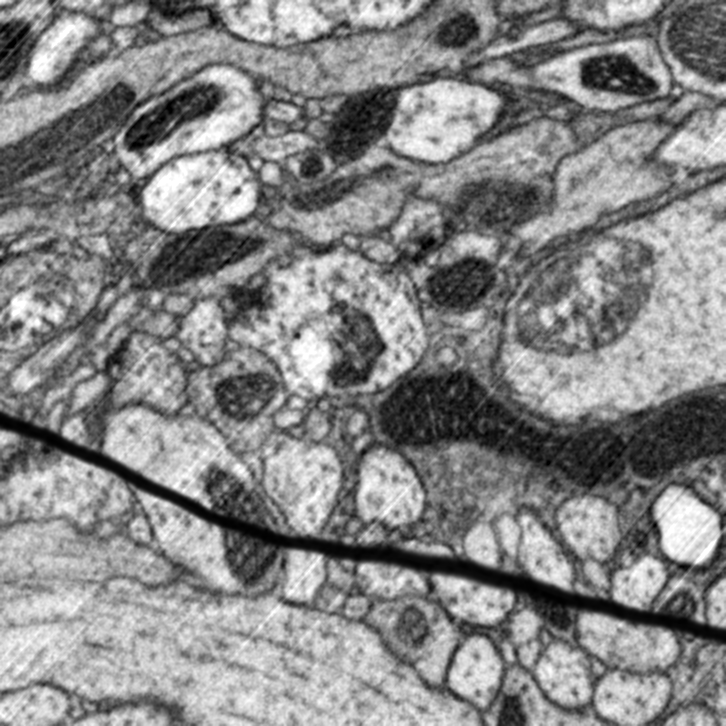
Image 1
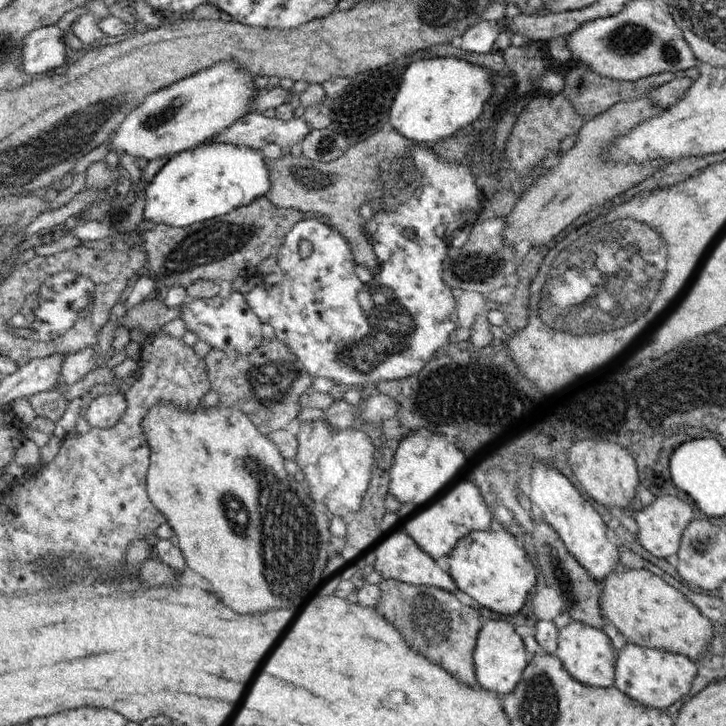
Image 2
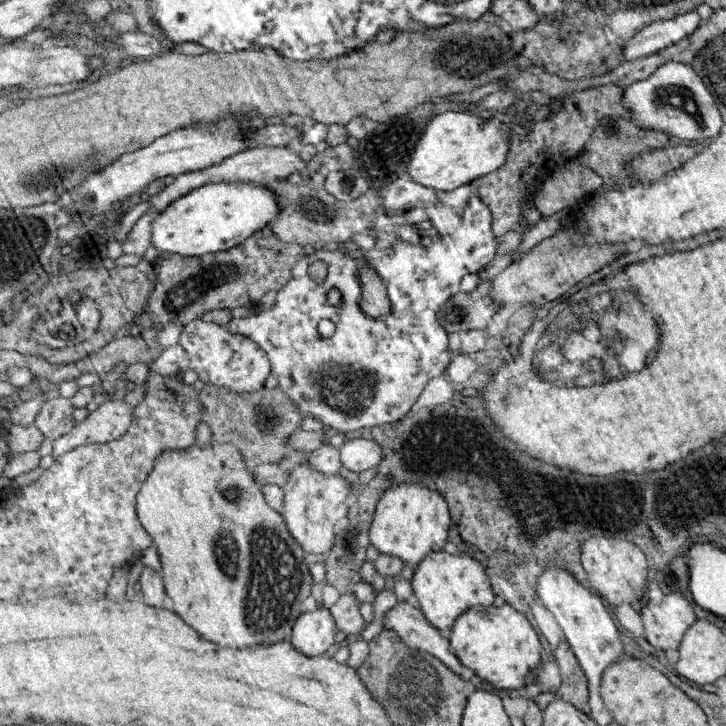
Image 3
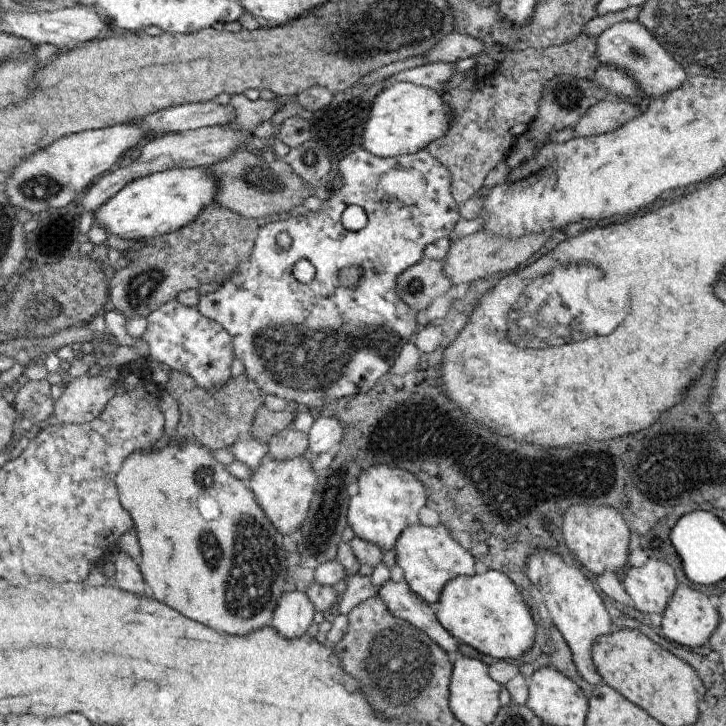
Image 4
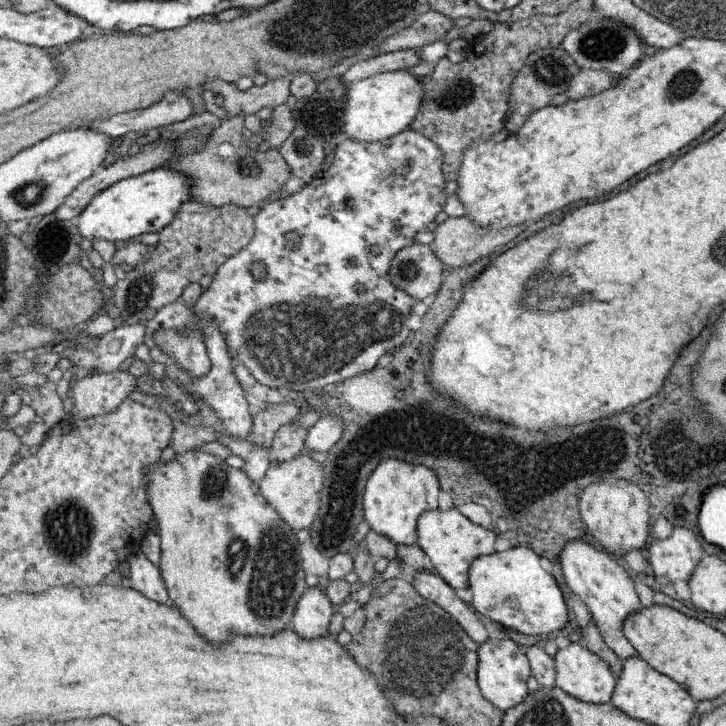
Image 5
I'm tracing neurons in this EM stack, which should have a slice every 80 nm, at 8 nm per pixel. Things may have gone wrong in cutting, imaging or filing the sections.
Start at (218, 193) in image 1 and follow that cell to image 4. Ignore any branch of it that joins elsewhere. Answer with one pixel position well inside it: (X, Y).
(159, 205)

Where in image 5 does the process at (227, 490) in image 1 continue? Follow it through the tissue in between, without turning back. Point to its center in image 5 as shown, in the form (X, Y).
(232, 563)

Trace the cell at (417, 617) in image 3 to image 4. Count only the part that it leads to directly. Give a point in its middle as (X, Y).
(399, 597)

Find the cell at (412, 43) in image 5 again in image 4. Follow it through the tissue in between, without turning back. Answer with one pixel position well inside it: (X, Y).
(452, 48)

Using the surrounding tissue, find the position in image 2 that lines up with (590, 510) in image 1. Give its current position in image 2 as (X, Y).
(602, 447)

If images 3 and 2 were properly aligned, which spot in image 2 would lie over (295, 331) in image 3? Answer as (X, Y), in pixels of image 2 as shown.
(287, 298)

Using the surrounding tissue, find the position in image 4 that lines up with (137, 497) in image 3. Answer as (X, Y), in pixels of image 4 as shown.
(114, 478)

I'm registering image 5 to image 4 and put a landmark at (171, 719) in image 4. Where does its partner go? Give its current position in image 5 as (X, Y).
(200, 713)

